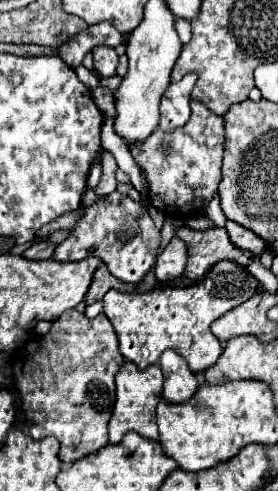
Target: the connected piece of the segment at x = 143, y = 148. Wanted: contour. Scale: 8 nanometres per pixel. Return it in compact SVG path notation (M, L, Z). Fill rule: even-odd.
M191 101L193 111L191 111L191 119L181 127L175 129L173 133L165 133L165 131L153 131L145 141L135 143L131 147L133 159L135 163L141 167L141 171L147 177L147 189L149 189L149 199L151 205L163 213L169 215L169 211L173 211L179 217L191 217L199 211L203 211L207 207L207 203L211 201L213 193L219 187L221 181L221 159L223 159L223 117L211 113L201 101Z

